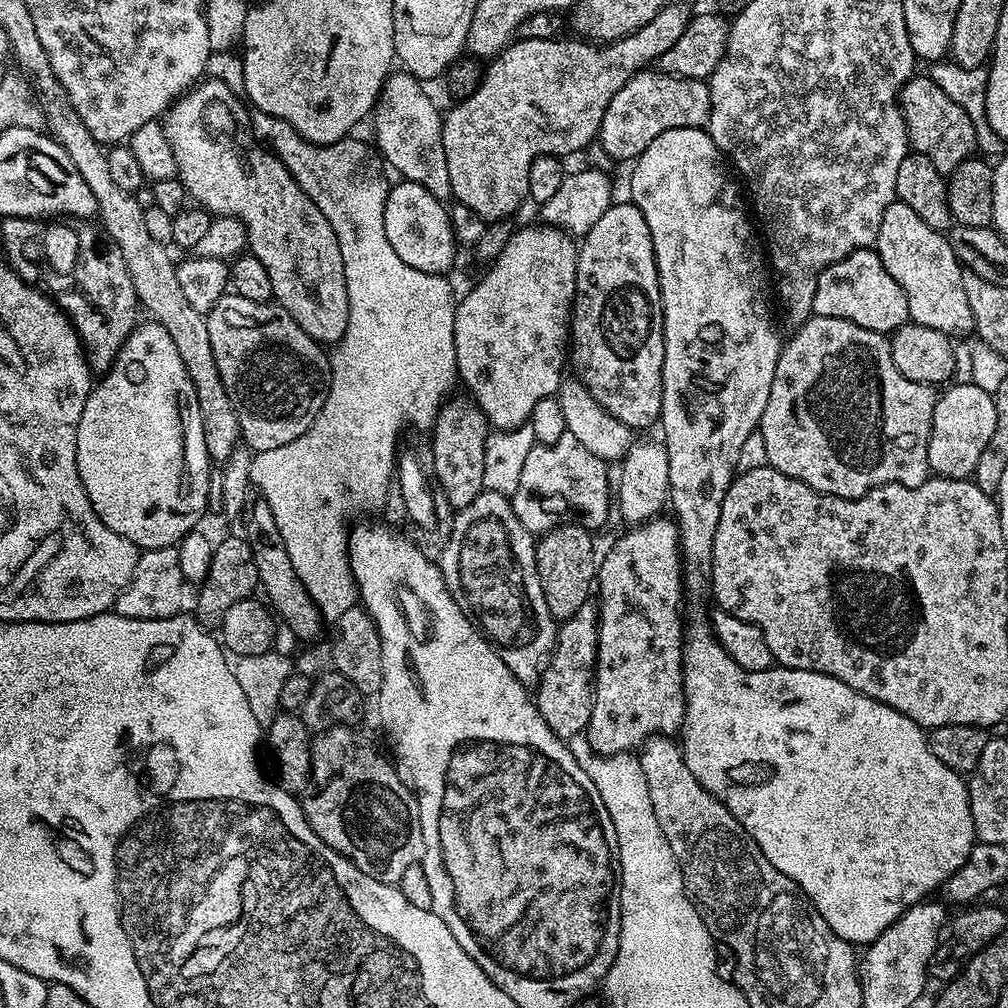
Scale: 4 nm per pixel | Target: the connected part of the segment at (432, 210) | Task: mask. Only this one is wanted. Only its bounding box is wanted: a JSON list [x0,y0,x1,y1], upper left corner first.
[384,178,458,276]

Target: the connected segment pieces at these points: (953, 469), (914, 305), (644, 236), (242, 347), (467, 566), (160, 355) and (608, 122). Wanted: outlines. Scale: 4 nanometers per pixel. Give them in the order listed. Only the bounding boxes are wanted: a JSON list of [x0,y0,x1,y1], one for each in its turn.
[[928,383,998,480],[874,199,973,338],[570,203,664,430],[206,294,332,453],[438,490,558,686],[76,323,214,550],[598,70,711,161]]

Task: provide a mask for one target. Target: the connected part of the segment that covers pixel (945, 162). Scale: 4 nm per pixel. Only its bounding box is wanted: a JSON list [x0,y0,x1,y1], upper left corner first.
[898,74,978,178]

